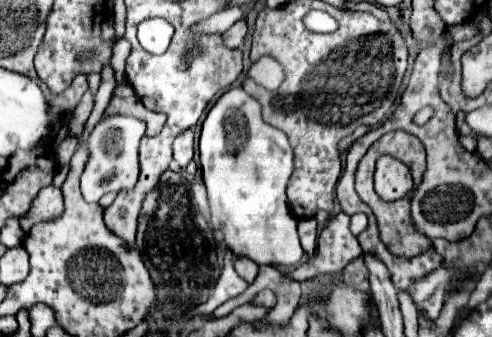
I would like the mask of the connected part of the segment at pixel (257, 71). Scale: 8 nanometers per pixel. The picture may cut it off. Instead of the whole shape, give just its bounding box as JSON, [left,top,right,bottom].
[248,56,286,90]

